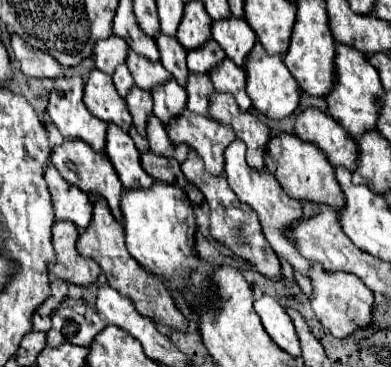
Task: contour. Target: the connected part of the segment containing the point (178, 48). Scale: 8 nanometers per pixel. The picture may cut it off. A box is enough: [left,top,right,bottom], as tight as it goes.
[156,34,188,86]

